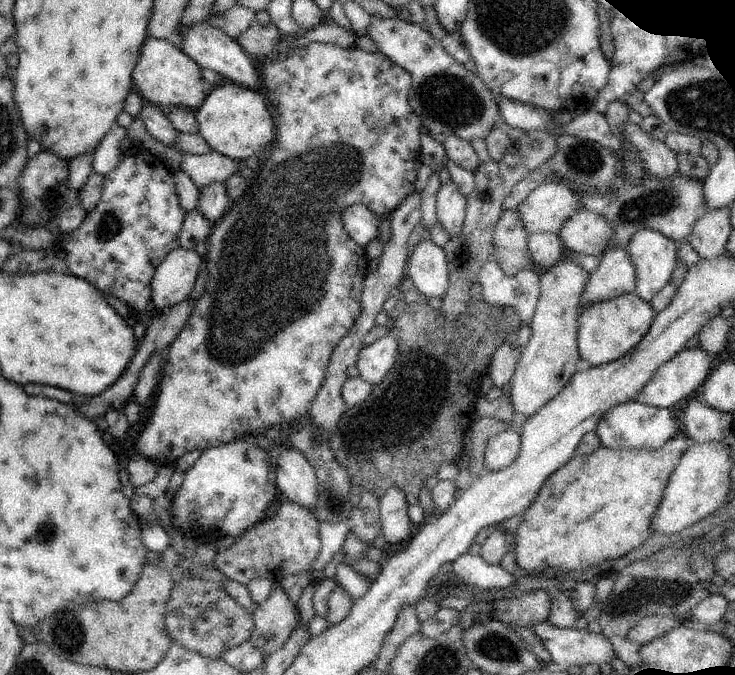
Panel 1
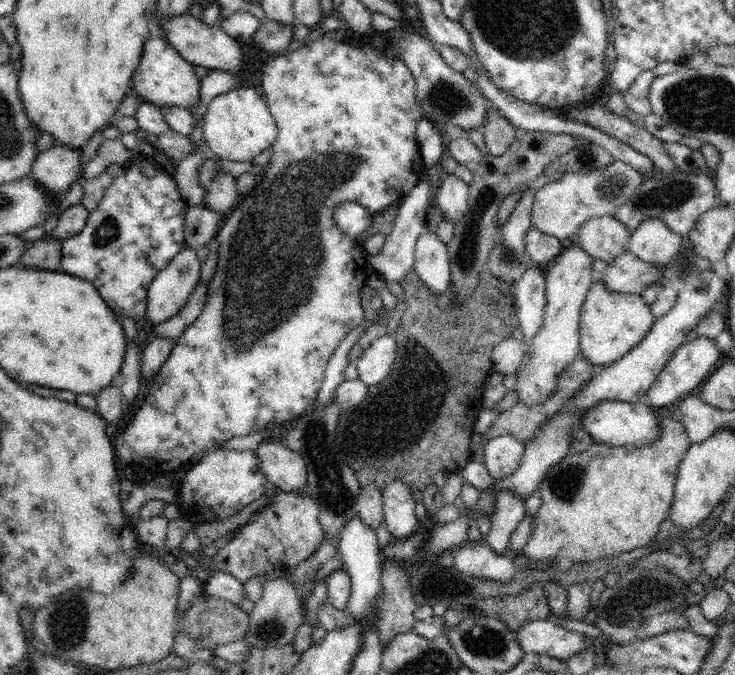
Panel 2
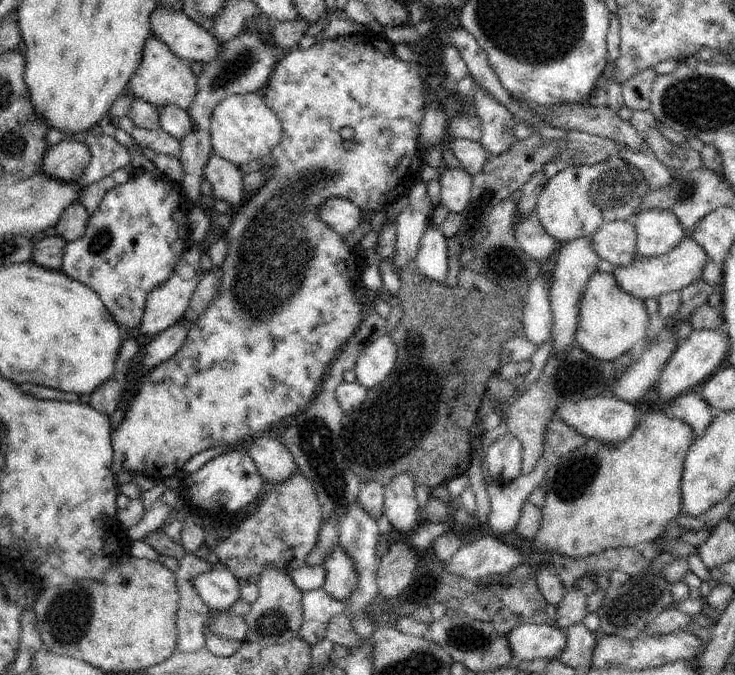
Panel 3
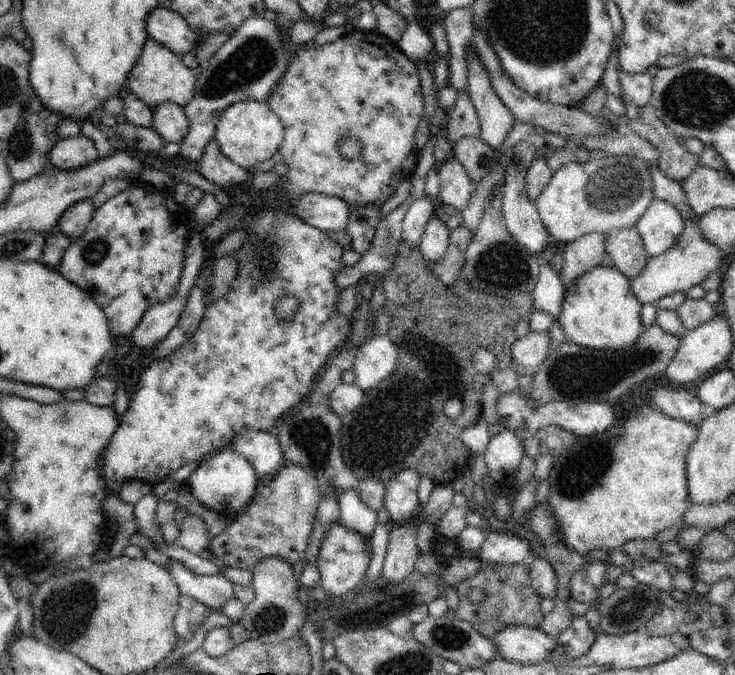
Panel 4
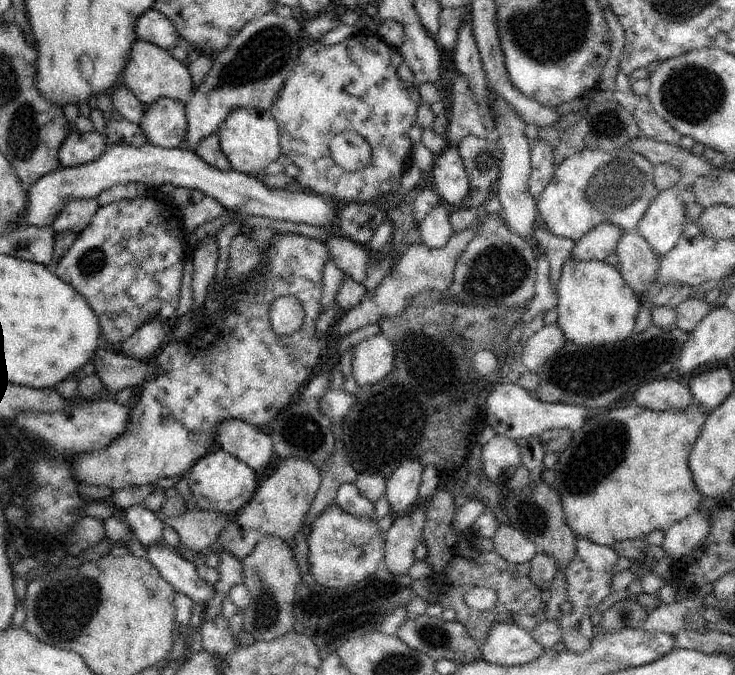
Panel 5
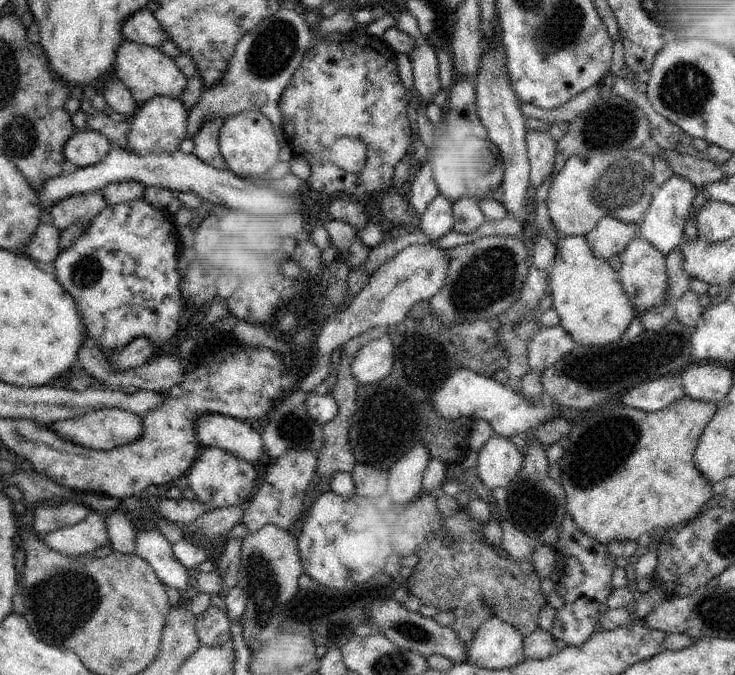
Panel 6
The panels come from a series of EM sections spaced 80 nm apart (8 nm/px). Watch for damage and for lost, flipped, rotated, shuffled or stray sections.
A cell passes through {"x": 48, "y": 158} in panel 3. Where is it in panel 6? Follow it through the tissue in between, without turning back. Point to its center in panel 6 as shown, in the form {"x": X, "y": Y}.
{"x": 86, "y": 149}

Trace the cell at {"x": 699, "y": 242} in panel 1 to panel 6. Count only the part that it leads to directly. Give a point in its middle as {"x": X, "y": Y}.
{"x": 719, "y": 221}

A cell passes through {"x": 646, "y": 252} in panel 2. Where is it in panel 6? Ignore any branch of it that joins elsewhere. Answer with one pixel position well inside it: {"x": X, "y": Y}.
{"x": 663, "y": 226}

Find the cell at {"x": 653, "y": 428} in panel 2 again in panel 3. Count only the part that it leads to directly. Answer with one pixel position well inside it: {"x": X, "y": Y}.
{"x": 606, "y": 420}

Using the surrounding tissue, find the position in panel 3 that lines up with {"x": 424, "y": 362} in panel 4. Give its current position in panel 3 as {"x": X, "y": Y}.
{"x": 424, "y": 362}

